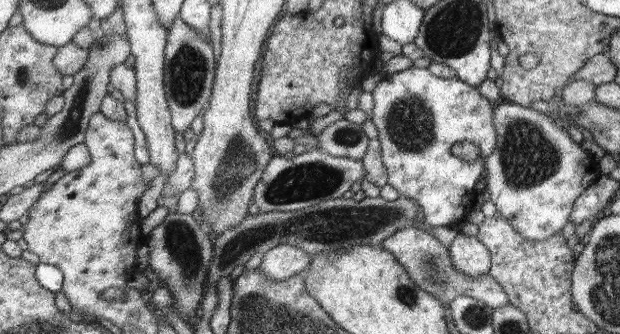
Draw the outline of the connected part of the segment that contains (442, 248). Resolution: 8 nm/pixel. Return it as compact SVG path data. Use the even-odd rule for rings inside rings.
M417 226L409 230L395 232L393 236L386 238L382 247L387 249L403 265L406 273L419 288L426 289L431 296L438 297L445 304L451 304L458 296L470 296L483 301L491 308L499 308L509 303L509 297L505 289L489 273L478 277L469 276L460 271L452 261L450 247L443 245L435 236Z

